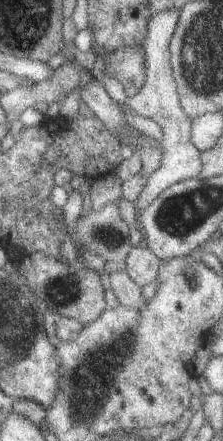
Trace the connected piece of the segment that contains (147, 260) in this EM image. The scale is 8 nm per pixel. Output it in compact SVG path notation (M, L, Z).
M142 243L132 246L125 262L127 275L142 288L157 279L162 261Z

